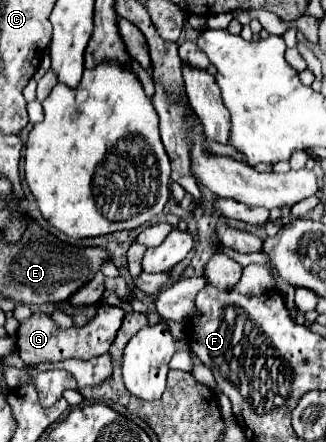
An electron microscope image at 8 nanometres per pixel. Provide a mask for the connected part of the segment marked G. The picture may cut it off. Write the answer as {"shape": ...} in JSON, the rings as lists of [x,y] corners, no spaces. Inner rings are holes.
{"shape":[[[101,305],[97,315],[93,317],[93,321],[89,321],[83,327],[69,327],[69,329],[59,329],[49,313],[41,313],[35,311],[29,319],[25,319],[19,329],[17,329],[17,351],[19,357],[25,361],[25,365],[39,365],[39,361],[63,361],[69,357],[79,357],[79,359],[91,359],[97,355],[103,355],[109,351],[121,321],[123,321],[125,313],[121,307],[115,305]]]}

